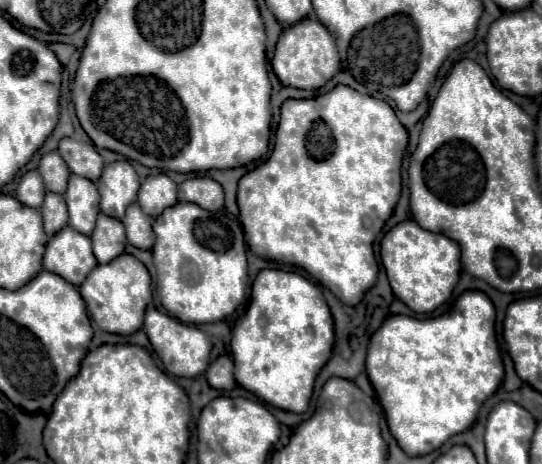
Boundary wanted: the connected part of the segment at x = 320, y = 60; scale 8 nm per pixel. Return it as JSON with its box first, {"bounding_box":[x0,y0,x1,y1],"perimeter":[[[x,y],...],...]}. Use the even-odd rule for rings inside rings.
{"bounding_box":[271,17,340,89],"perimeter":[[[306,17],[282,31],[271,65],[282,85],[298,89],[320,89],[340,71],[340,55],[330,31],[320,21]]]}

